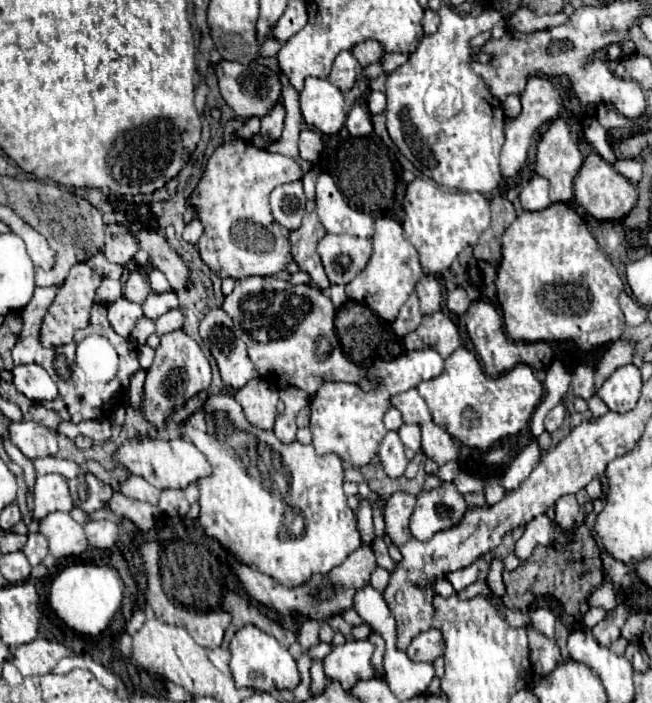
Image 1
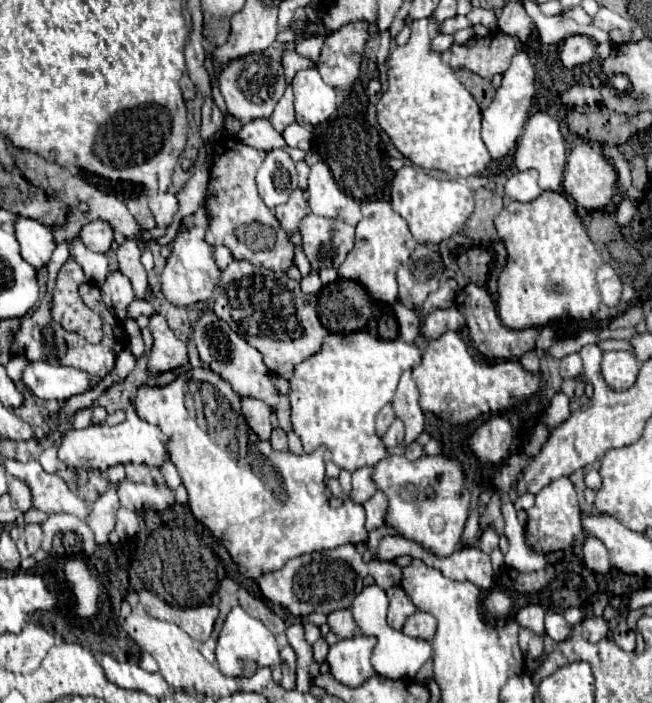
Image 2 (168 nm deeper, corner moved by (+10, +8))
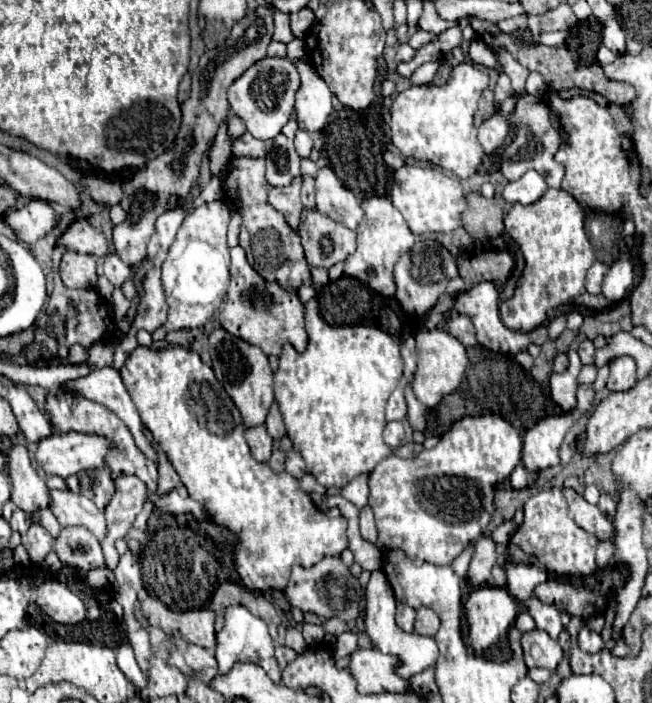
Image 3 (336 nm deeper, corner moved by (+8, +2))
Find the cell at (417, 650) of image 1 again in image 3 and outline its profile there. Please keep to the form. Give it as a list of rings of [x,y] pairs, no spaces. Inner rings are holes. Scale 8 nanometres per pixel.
[[[418,608],[416,610],[416,624],[414,632],[422,636],[436,636],[440,628],[440,618],[432,608]]]

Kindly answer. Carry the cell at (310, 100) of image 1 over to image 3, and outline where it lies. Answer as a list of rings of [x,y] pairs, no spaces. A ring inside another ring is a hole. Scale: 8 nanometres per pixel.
[[[304,58],[294,60],[294,66],[302,80],[302,86],[296,94],[298,122],[304,126],[304,130],[318,132],[324,128],[332,113],[332,92]]]

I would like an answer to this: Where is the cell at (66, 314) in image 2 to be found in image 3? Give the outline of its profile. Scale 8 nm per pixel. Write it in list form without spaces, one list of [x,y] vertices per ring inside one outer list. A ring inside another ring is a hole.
[[[64,252],[60,276],[68,288],[92,288],[96,286],[96,262],[90,254]]]

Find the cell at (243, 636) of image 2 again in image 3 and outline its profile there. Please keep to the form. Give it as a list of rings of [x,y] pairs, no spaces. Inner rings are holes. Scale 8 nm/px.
[[[228,606],[224,618],[226,618],[224,628],[216,634],[216,640],[218,640],[218,646],[216,646],[218,670],[222,674],[226,674],[236,662],[254,662],[254,664],[262,666],[274,682],[280,682],[280,666],[274,658],[274,644],[272,644],[272,638],[268,634],[266,622],[262,618],[254,616],[244,606]]]

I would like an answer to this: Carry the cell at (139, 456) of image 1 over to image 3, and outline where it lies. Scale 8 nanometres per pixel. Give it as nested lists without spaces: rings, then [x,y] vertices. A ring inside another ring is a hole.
[[[54,434],[42,438],[36,448],[36,462],[48,476],[68,478],[80,470],[104,468],[110,440],[92,434]]]

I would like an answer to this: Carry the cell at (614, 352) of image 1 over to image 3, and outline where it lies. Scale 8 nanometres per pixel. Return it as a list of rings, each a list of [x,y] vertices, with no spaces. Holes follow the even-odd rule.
[[[580,386],[576,410],[564,416],[548,416],[536,422],[524,436],[522,462],[528,470],[544,470],[560,462],[560,444],[572,424],[592,406],[592,386]]]

